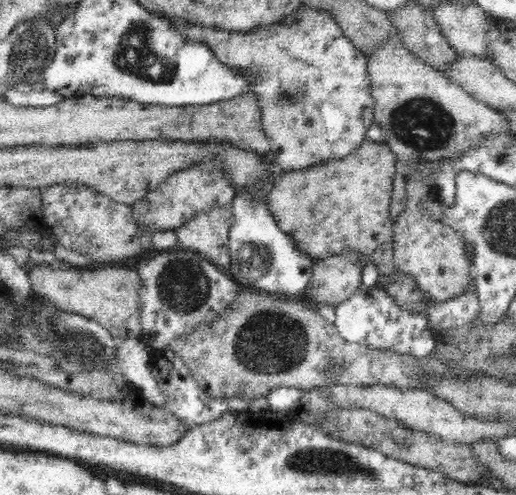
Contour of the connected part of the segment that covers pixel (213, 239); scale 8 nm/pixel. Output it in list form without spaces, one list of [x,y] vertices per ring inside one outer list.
[[[231,202],[208,212],[200,212],[175,230],[178,247],[198,251],[220,270],[228,272],[230,253],[227,236],[231,223]]]

